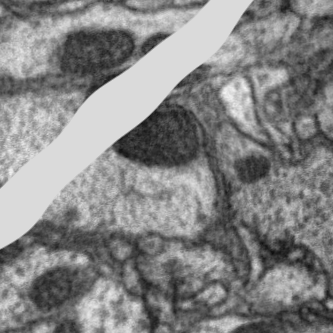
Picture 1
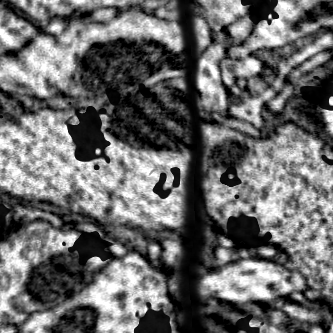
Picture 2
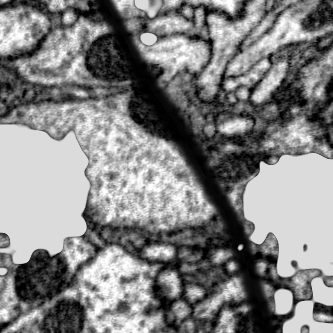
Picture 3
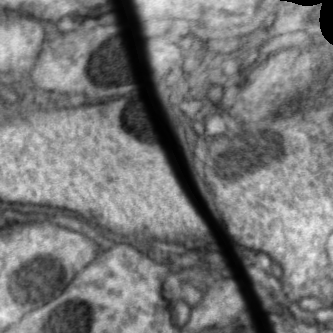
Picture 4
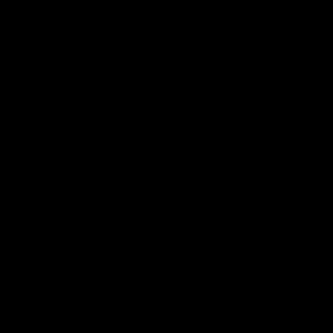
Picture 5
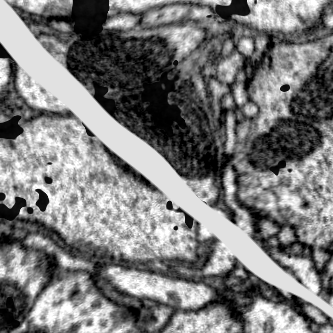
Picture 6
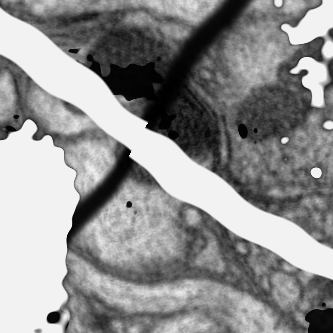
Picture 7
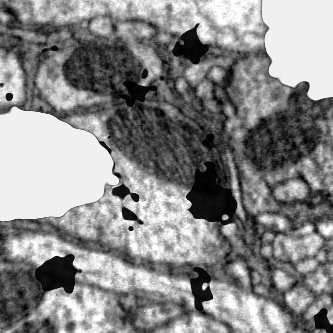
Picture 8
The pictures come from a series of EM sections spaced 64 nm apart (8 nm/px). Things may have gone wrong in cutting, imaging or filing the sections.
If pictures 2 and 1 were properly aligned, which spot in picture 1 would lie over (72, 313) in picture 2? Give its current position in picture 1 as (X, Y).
(62, 326)

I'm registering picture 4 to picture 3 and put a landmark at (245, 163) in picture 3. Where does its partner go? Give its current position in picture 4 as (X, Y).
(238, 161)

